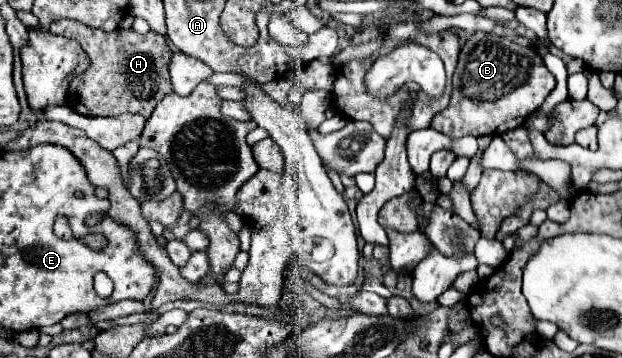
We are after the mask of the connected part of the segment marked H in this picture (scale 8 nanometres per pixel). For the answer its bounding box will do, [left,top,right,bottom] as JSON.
[49,20,173,116]

